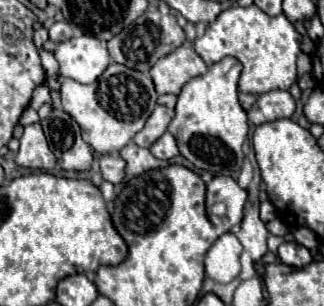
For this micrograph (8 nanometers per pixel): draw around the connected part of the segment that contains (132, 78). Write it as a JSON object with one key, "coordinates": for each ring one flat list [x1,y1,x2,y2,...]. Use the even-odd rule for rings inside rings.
{"coordinates":[[40,48,40,56,46,76,60,82,62,108,80,124,84,140,100,154,120,152,134,138,134,134,144,128,148,116,156,108,158,94,150,74,142,74,138,70,112,62,94,84,80,84,72,78,60,76,59,64,52,52]]}

